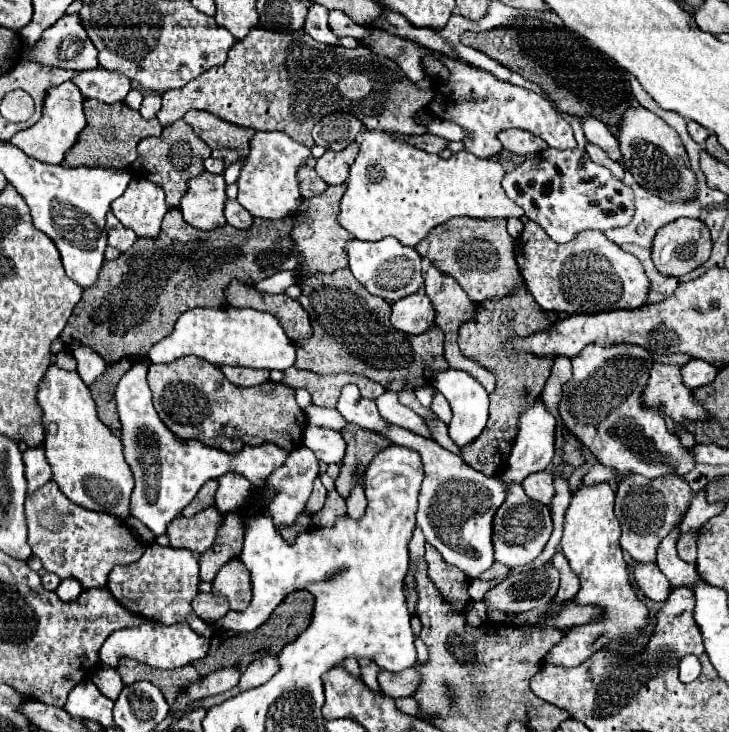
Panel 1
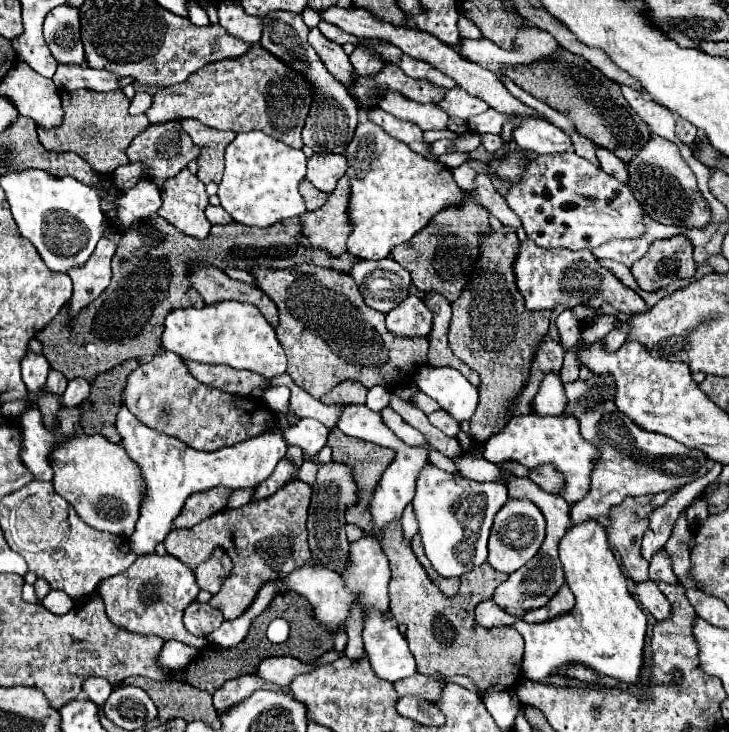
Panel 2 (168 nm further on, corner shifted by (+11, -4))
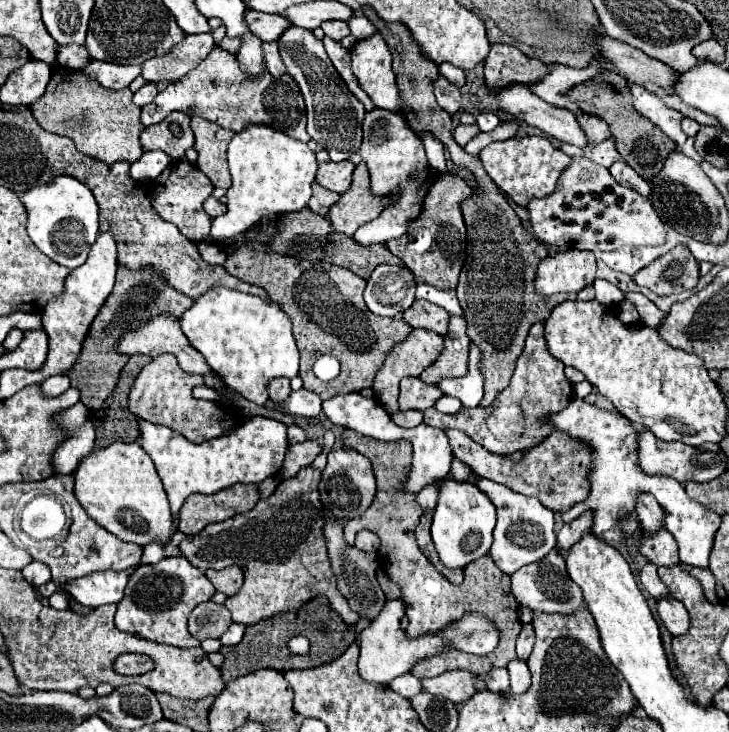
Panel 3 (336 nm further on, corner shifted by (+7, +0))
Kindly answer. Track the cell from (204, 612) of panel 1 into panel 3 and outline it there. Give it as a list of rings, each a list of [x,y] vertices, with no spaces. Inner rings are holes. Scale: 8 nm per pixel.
[[[213,601],[197,605],[189,615],[189,633],[203,641],[209,637],[219,639],[231,625],[231,613],[225,605],[217,605]]]

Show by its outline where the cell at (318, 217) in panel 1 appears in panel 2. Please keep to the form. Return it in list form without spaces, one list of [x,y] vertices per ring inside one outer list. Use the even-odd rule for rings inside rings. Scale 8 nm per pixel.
[[[341,177],[335,191],[329,193],[325,205],[315,211],[301,215],[301,233],[309,239],[315,249],[325,249],[329,255],[339,257],[345,253],[345,241],[351,233],[347,217],[349,179]]]

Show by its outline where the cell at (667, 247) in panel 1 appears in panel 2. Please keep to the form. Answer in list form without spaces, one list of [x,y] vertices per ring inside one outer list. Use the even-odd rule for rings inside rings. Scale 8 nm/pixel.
[[[681,235],[665,241],[655,241],[645,257],[633,263],[631,273],[643,291],[657,291],[675,279],[693,277],[693,243]]]

